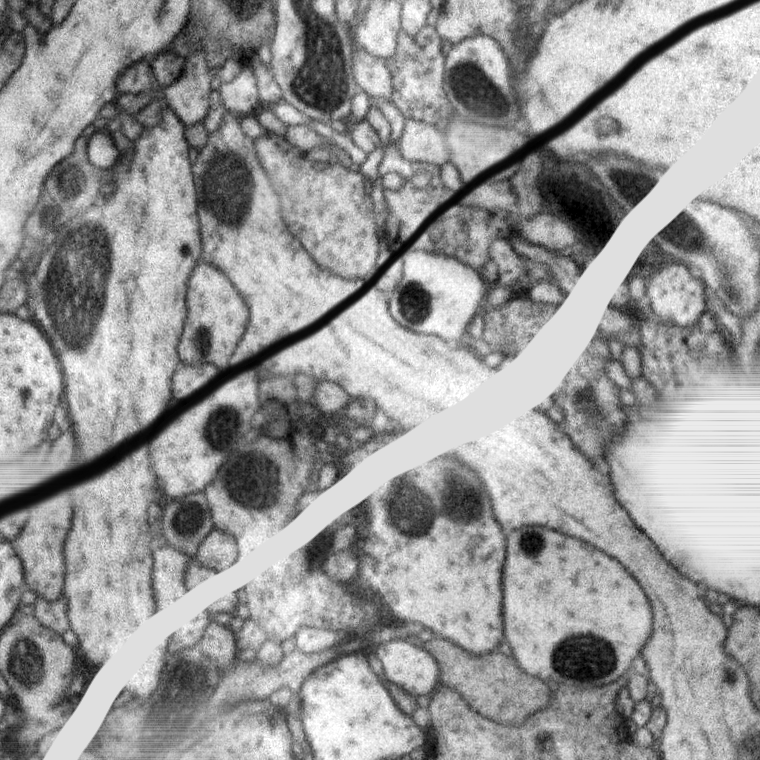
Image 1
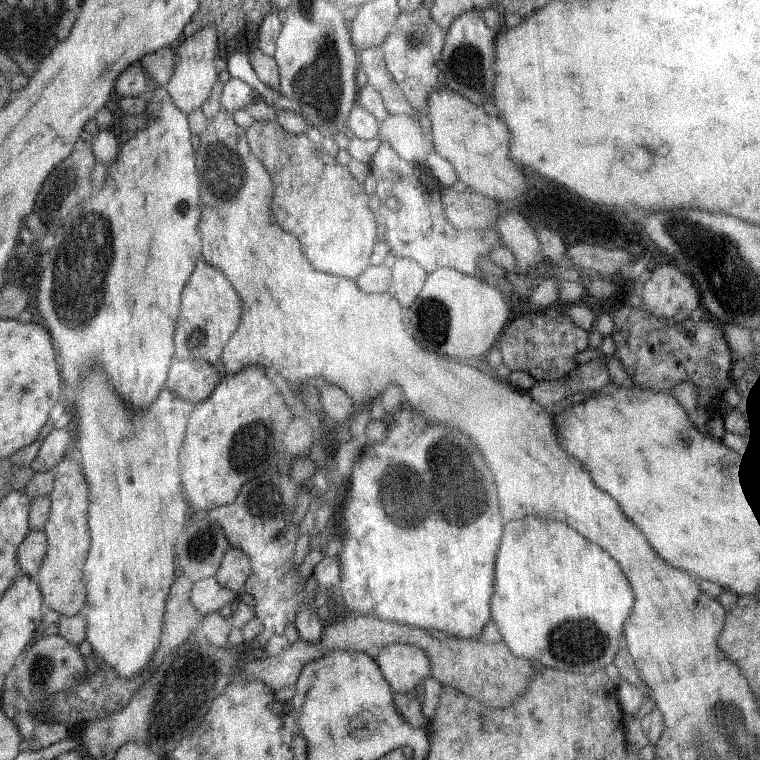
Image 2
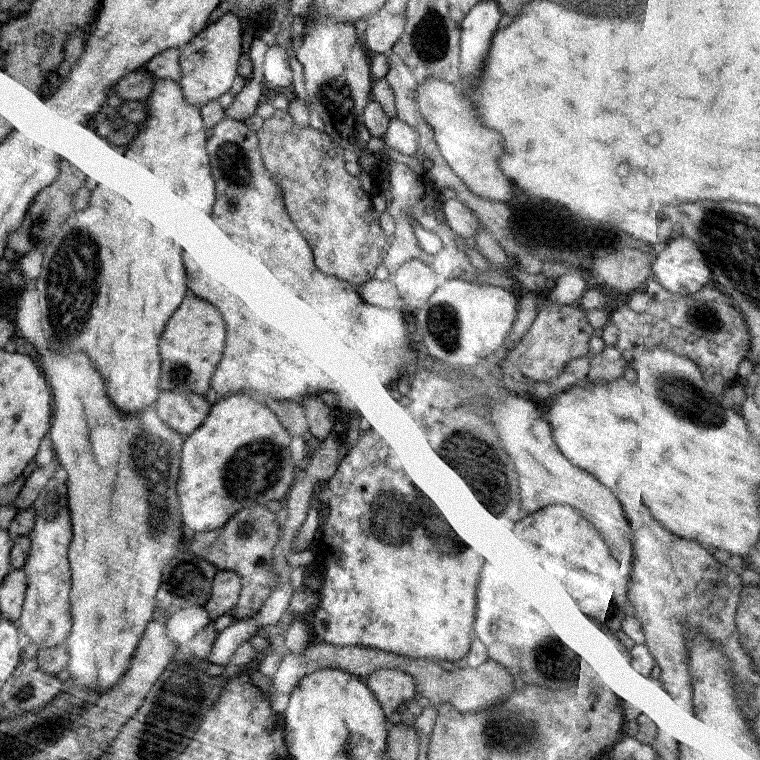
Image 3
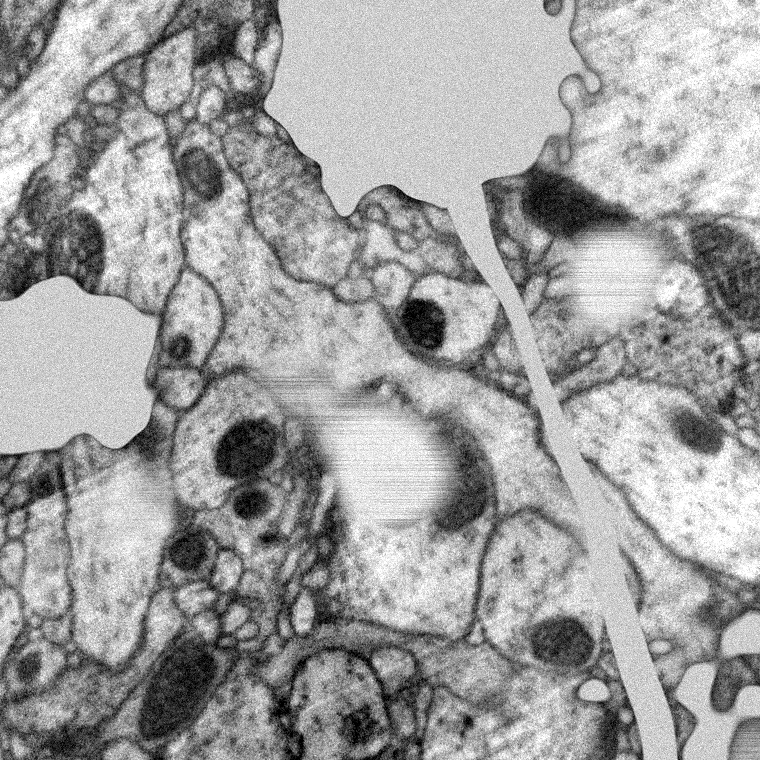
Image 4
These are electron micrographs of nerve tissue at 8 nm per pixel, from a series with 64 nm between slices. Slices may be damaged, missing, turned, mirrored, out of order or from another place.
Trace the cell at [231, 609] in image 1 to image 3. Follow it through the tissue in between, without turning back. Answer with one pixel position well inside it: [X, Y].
[184, 625]

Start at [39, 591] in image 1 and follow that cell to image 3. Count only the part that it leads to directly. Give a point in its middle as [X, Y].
[45, 617]

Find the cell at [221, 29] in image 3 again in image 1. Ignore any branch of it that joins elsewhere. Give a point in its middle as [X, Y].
[189, 96]

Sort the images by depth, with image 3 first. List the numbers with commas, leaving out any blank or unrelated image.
3, 4, 2, 1

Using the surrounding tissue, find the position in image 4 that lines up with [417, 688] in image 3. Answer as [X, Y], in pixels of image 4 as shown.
[417, 666]

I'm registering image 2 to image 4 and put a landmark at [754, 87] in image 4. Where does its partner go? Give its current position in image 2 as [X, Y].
[743, 91]

